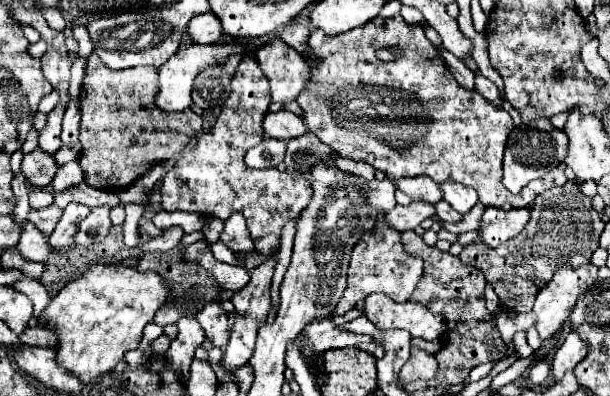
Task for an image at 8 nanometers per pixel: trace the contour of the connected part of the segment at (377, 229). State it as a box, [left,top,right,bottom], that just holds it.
[330,211,422,317]

